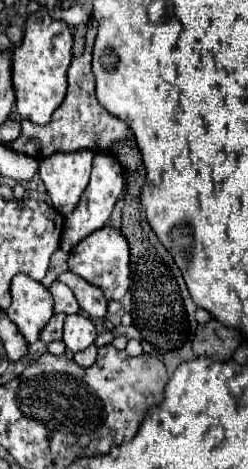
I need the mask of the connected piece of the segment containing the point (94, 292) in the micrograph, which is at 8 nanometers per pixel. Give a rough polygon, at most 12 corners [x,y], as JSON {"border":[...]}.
{"border":[[70,271],[62,281],[74,291],[80,309],[92,319],[106,315],[104,293]]}

